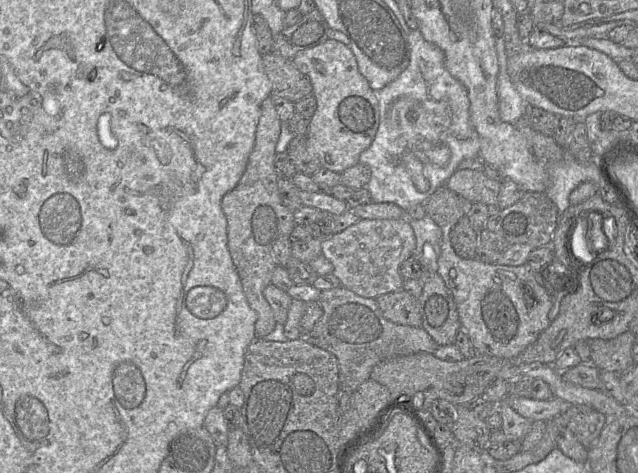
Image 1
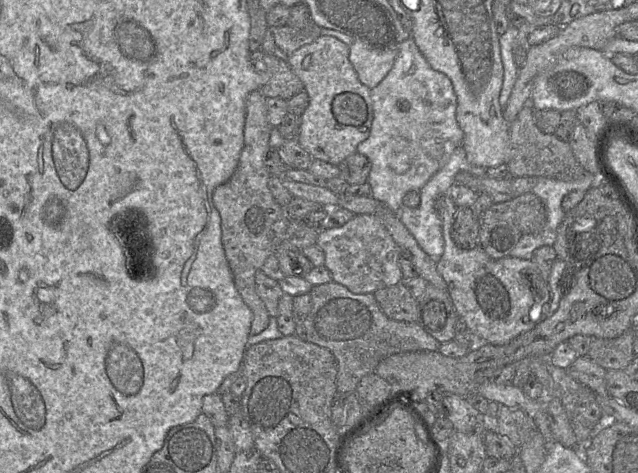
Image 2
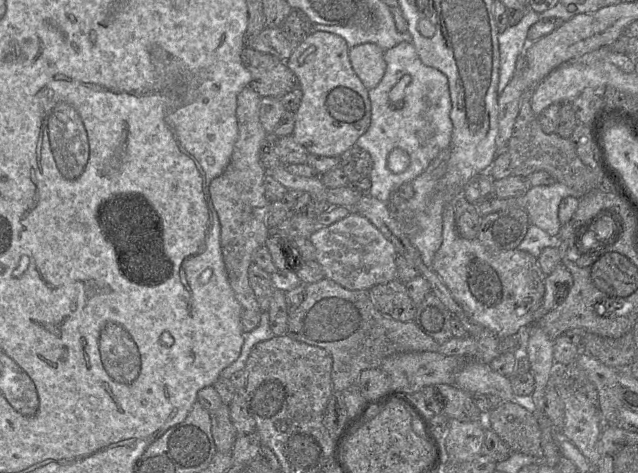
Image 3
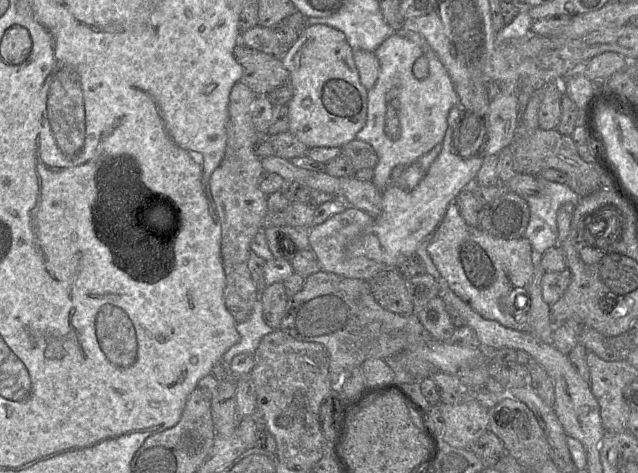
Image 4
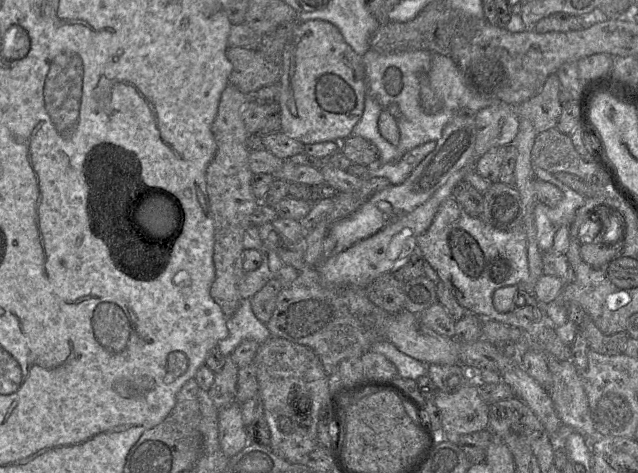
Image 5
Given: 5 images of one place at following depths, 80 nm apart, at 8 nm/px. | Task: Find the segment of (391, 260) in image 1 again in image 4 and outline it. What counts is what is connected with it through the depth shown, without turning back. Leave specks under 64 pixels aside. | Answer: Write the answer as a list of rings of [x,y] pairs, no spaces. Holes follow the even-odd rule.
[[[348,205],[343,212],[331,216],[319,225],[312,226],[308,234],[309,245],[317,258],[321,270],[347,278],[369,281],[379,272],[389,269],[383,263],[365,256],[351,257],[347,255],[348,242],[359,236],[367,227],[370,227],[373,222],[374,219],[369,214]]]

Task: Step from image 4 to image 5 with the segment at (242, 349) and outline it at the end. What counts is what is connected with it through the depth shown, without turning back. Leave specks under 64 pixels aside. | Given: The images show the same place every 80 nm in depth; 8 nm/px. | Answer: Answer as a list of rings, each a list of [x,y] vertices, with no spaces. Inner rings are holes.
[[[241,299],[236,312],[227,316],[228,336],[218,343],[221,354],[230,356],[244,339],[252,339],[260,344],[271,335],[266,324],[253,313],[250,299]]]

